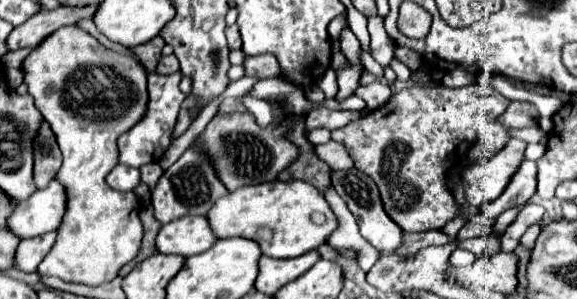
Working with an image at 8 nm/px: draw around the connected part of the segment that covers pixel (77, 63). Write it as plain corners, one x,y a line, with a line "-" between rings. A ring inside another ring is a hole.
76,25
60,27
46,37
46,41
26,57
22,69
24,81
30,87
28,93
36,99
36,107
50,123
64,155
56,179
68,193
68,207
58,229
58,241
38,265
38,273
68,283
108,283
138,255
144,235
138,217
138,197
110,189
106,175
118,163
116,139
132,129
146,111
146,69
138,59
104,47

